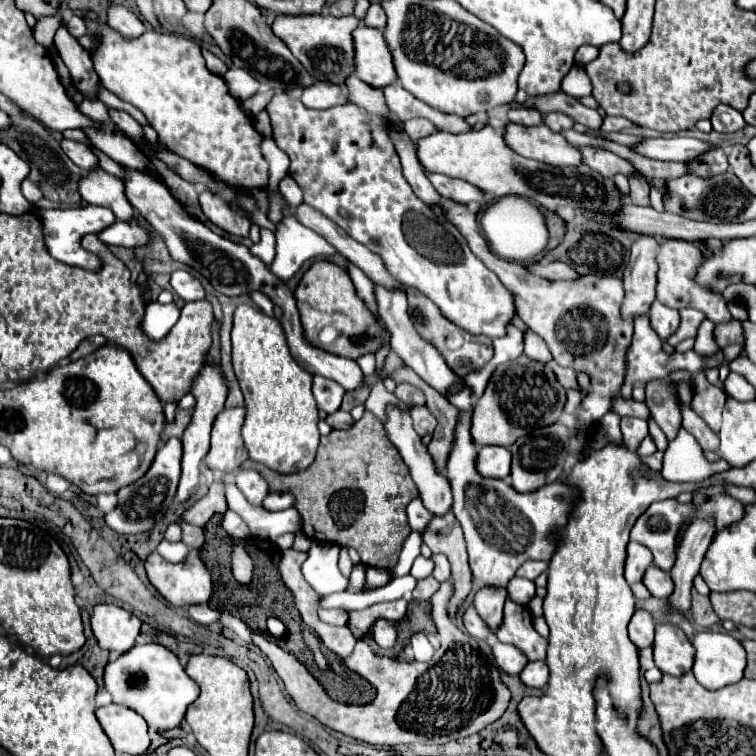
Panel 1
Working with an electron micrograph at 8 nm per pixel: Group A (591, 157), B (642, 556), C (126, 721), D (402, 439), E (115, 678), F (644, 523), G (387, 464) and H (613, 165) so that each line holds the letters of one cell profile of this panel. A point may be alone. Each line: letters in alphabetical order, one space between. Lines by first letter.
A H
B
C
D
E
F
G

